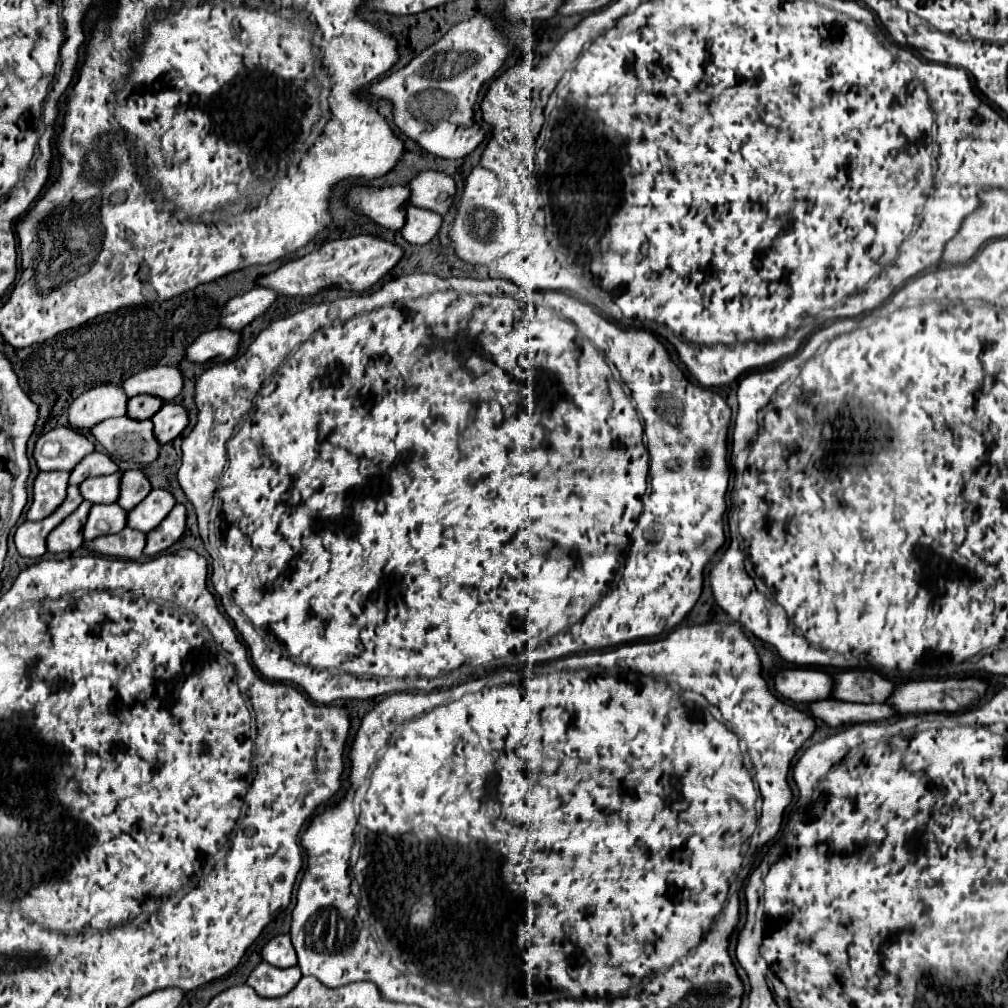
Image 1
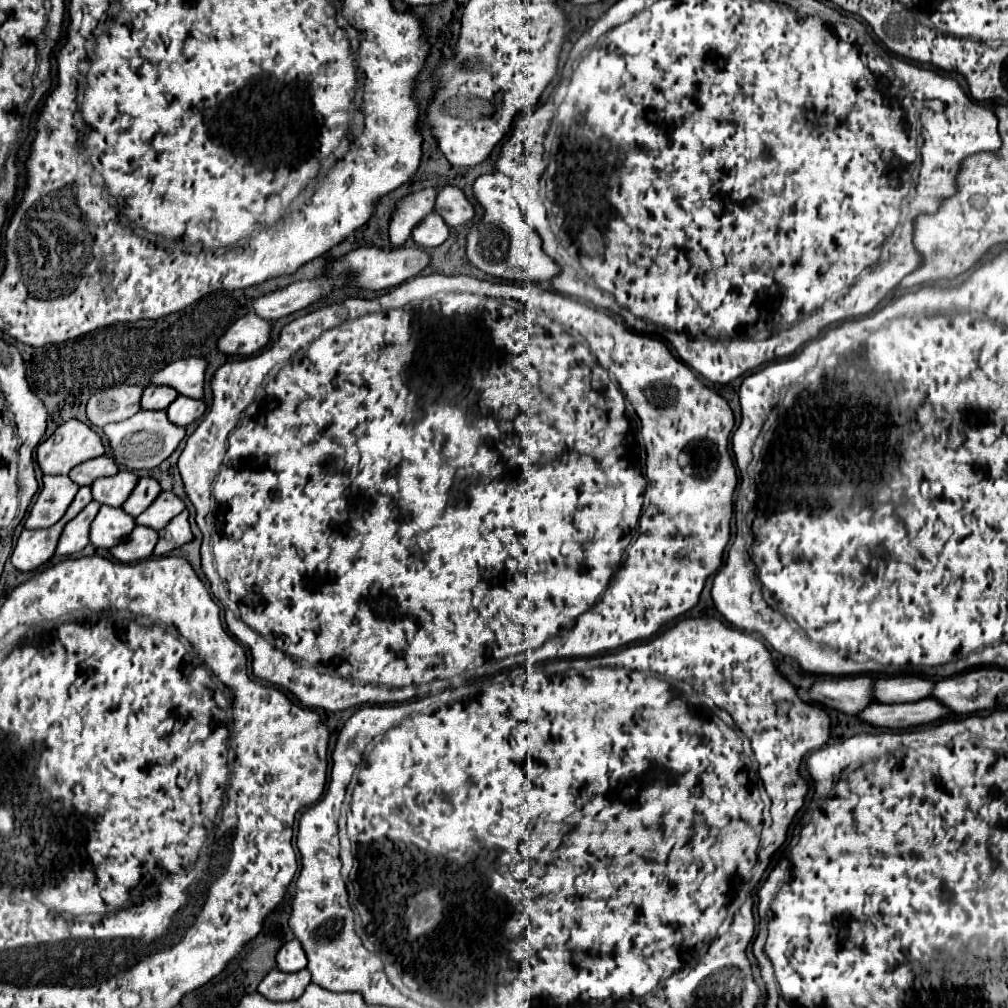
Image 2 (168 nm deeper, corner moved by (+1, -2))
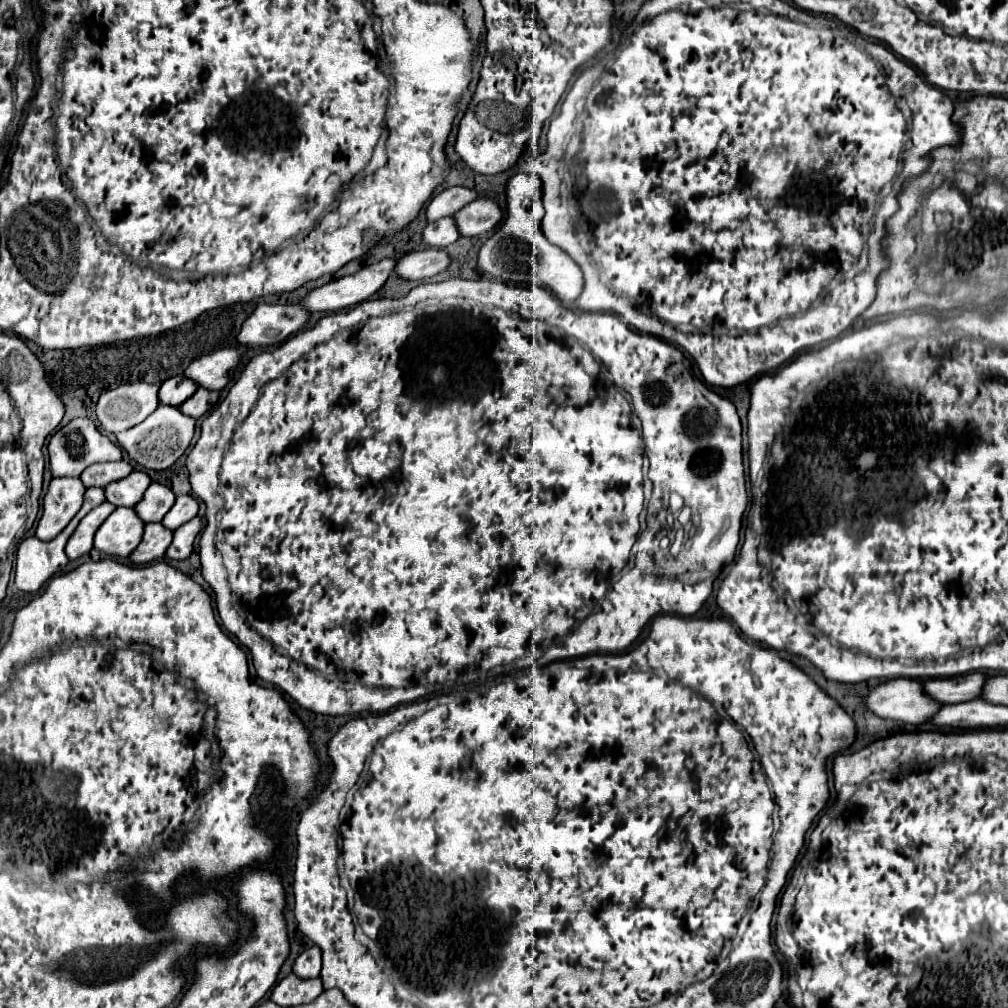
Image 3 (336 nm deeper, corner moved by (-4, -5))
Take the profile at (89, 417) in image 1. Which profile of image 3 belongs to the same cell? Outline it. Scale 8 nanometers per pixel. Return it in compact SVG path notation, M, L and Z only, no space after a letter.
M136 382L108 390L96 404L96 416L108 434L124 432L144 422L158 406L160 384Z

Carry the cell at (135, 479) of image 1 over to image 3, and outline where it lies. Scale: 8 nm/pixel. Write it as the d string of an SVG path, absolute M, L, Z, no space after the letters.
M152 482L152 486L146 490L142 502L134 510L144 522L160 522L166 516L166 512L174 506L174 500L176 500L176 496L170 488L166 488L164 484Z

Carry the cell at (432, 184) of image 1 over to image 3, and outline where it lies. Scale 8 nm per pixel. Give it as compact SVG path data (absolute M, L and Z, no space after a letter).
M478 198L476 202L470 202L460 212L456 212L454 220L460 234L472 238L490 232L502 220L502 210L494 200Z

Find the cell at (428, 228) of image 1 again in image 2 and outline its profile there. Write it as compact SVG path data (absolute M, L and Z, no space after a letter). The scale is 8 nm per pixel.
M437 213L425 215L425 219L411 231L411 239L415 241L415 245L423 249L441 245L447 239L447 235L449 235L449 227Z

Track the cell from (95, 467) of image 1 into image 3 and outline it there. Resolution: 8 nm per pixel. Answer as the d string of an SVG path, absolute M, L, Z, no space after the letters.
M126 460L122 462L104 462L104 464L92 464L88 470L84 470L84 474L80 476L80 480L84 482L86 488L90 486L108 486L110 482L122 480L124 476L128 476L134 470L134 466Z

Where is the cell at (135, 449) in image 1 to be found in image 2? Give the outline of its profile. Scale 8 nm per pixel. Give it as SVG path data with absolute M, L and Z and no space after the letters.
M139 411L131 419L109 423L107 427L103 427L103 433L109 439L109 445L115 455L115 463L129 471L153 469L161 465L177 449L179 441L185 437L185 429L169 423L165 411Z

